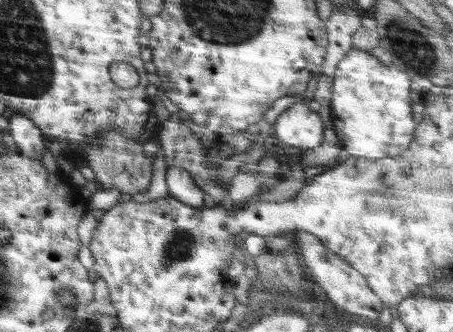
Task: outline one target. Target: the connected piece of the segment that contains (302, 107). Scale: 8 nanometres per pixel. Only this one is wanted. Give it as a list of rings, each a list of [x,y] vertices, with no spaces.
[[[299,99],[279,114],[272,126],[272,138],[300,149],[315,148],[324,142],[325,129],[319,112],[309,109],[309,104]]]

